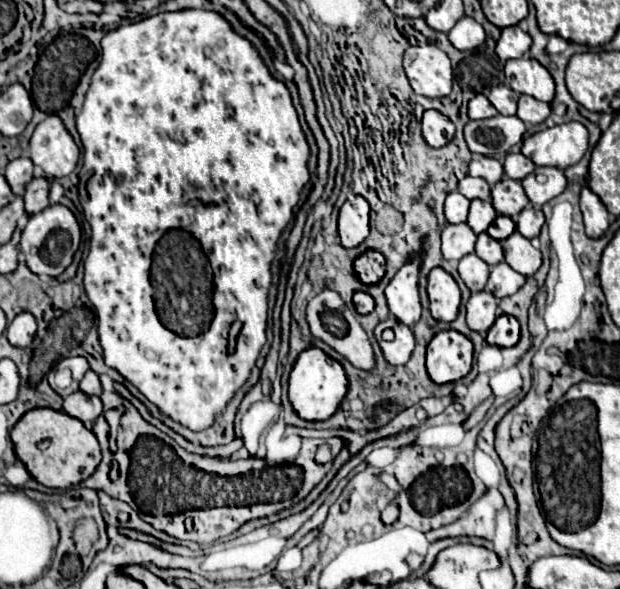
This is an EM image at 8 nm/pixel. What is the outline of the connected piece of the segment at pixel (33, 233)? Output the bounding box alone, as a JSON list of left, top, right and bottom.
[21,204,81,278]

